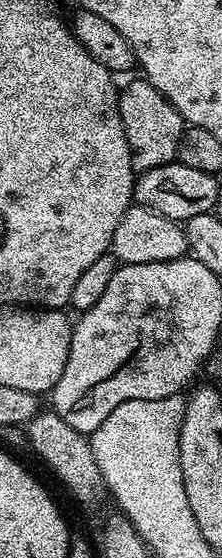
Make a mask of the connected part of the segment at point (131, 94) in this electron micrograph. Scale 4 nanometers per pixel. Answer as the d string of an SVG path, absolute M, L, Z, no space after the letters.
M145 79L130 81L126 86L123 84L118 95L118 106L135 174L171 164L177 158L184 122L176 107L172 107L172 103L168 103L166 96L156 91L156 87L152 87Z

